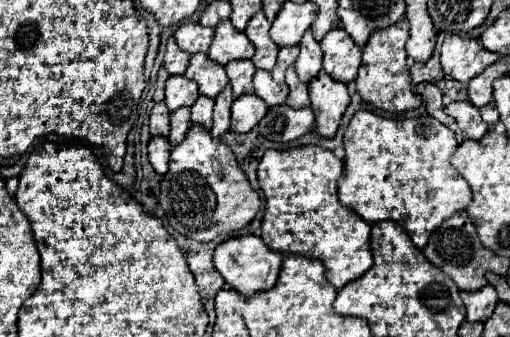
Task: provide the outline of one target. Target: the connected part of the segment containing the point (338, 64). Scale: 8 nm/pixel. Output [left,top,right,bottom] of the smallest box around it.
[321,28,361,84]

